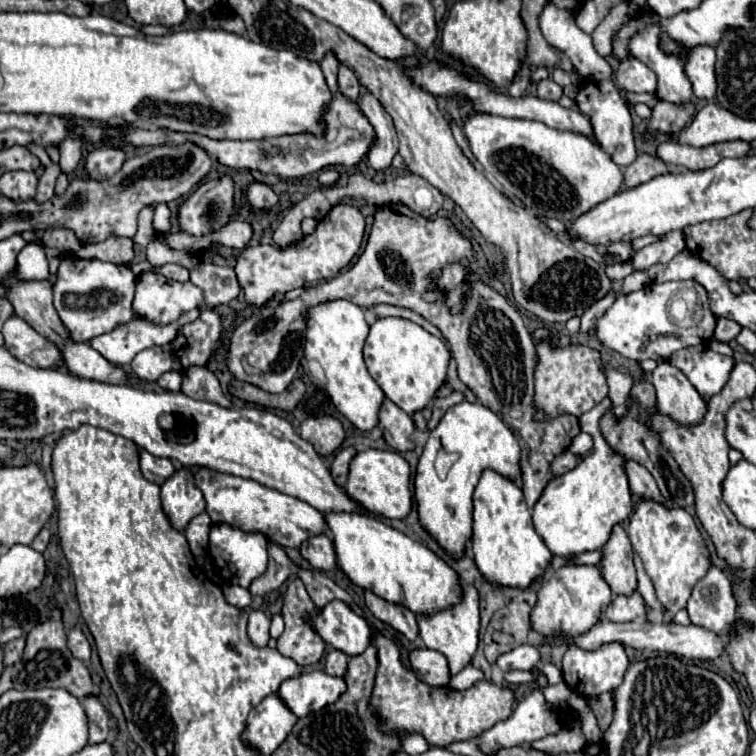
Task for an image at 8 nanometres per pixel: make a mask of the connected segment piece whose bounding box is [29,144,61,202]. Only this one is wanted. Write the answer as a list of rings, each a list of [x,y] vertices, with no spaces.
[[[29,144],[29,148],[31,148],[31,152],[41,160],[41,164],[45,166],[45,172],[43,172],[43,176],[39,178],[39,186],[37,186],[37,194],[35,194],[35,200],[37,200],[37,202],[45,202],[45,200],[49,200],[49,198],[55,196],[55,182],[57,182],[57,176],[61,174],[61,170],[59,170],[59,166],[55,166],[55,164],[49,160],[47,152],[45,152],[41,146]]]

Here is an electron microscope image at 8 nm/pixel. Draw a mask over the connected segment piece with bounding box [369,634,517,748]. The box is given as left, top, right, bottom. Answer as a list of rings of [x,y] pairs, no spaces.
[[[375,634],[373,644],[377,648],[379,668],[369,698],[369,712],[373,712],[373,718],[377,720],[381,732],[397,736],[421,734],[429,742],[429,746],[445,748],[453,742],[471,740],[513,714],[513,704],[517,698],[509,686],[493,686],[487,680],[479,680],[463,692],[451,686],[433,688],[417,680],[415,672],[403,666],[401,652],[391,638]]]

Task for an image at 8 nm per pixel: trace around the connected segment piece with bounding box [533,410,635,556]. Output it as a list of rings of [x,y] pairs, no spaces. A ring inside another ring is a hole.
[[[593,410],[585,412],[579,424],[583,432],[593,436],[595,448],[573,470],[553,478],[533,508],[535,530],[555,556],[575,556],[603,548],[613,526],[629,520],[635,510],[629,480],[625,476],[625,456],[613,452],[599,430],[593,430]]]

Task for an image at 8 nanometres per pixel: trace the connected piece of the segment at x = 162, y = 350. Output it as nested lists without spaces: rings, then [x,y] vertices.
[[[203,310],[201,316],[195,320],[195,322],[189,322],[185,326],[181,326],[181,330],[177,332],[177,338],[165,346],[153,346],[153,348],[147,348],[143,352],[139,352],[133,362],[131,362],[131,368],[133,372],[141,378],[141,380],[147,380],[147,382],[157,382],[161,378],[161,374],[165,372],[187,372],[189,366],[205,366],[211,356],[223,346],[221,342],[221,318],[215,310]]]

